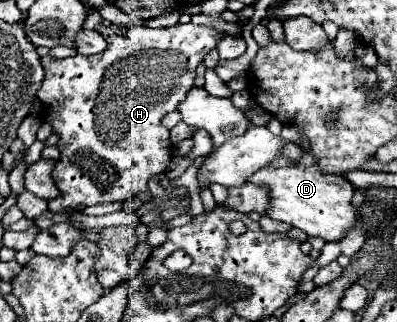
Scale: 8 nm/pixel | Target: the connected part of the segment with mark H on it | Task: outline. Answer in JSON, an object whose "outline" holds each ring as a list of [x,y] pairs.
{"outline":[[[101,22],[95,26],[95,30],[107,40],[107,50],[103,50],[101,54],[93,54],[93,56],[71,56],[71,58],[53,58],[53,56],[45,56],[41,58],[41,66],[45,70],[45,78],[41,82],[41,88],[37,90],[37,98],[39,102],[43,104],[43,112],[41,116],[47,116],[51,112],[55,112],[55,120],[51,120],[51,130],[53,134],[59,136],[59,142],[57,142],[57,148],[59,148],[59,160],[55,164],[55,170],[53,170],[53,178],[57,182],[57,188],[61,190],[61,196],[53,202],[49,202],[49,210],[51,212],[61,212],[61,210],[71,210],[73,206],[95,206],[95,204],[105,204],[105,202],[115,202],[115,200],[125,200],[129,198],[131,194],[135,192],[145,192],[147,190],[147,182],[151,176],[155,174],[163,174],[173,158],[173,146],[169,142],[169,130],[161,124],[161,118],[167,114],[167,112],[173,112],[177,110],[179,102],[185,100],[185,94],[187,90],[193,86],[193,80],[195,80],[195,68],[197,64],[205,58],[205,54],[217,46],[217,40],[219,40],[219,32],[213,30],[213,28],[203,28],[203,26],[195,26],[195,24],[177,24],[173,28],[161,28],[161,30],[155,30],[155,28],[149,28],[149,26],[119,26],[119,24],[111,24],[111,22]]]}

